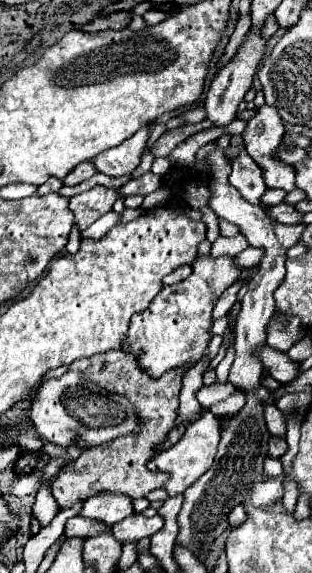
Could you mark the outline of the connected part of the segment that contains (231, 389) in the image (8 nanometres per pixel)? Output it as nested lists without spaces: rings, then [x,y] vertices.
[[[214,383],[214,385],[202,385],[202,389],[196,393],[198,403],[204,409],[210,409],[214,403],[230,397],[232,393],[236,393],[238,387],[234,387],[232,383]]]

